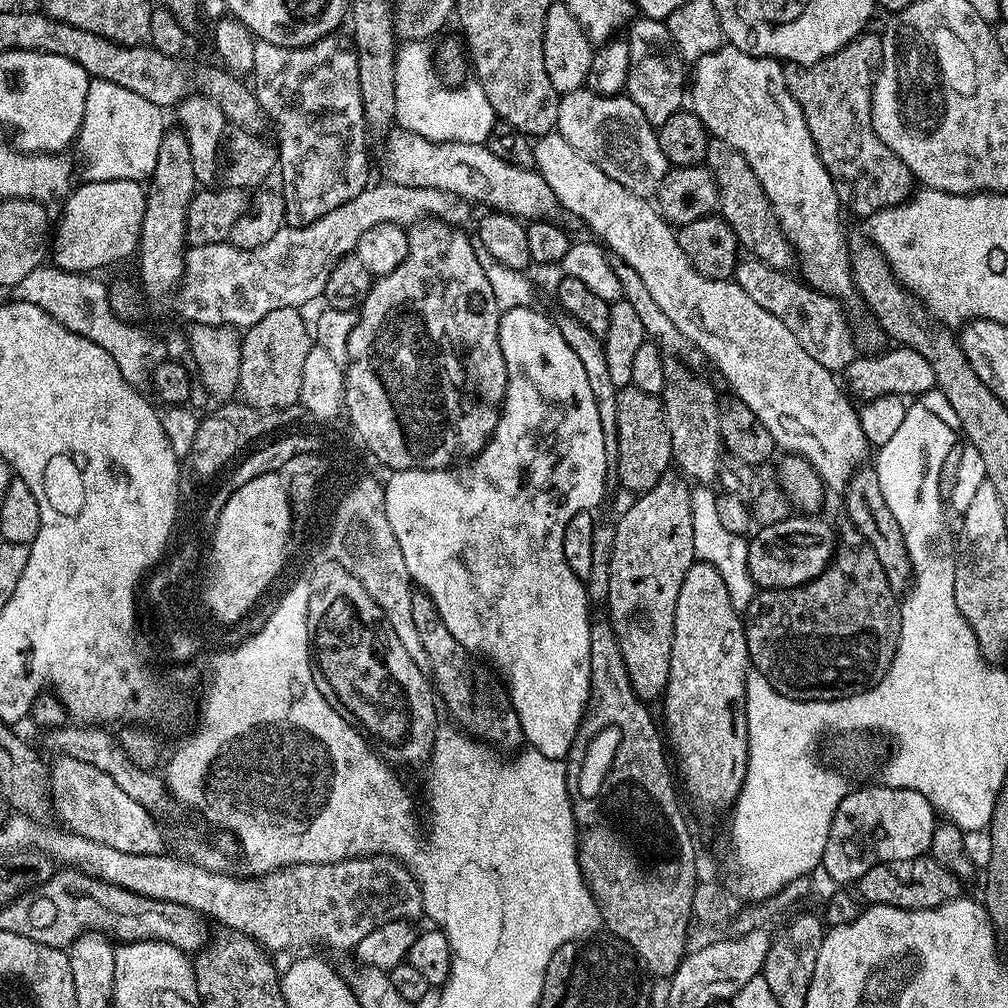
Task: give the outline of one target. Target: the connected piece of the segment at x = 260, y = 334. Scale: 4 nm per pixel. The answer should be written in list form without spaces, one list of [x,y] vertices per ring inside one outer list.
[[[299,308],[270,310],[262,322],[243,333],[238,392],[250,407],[279,409],[300,402],[302,366],[306,363],[306,354],[314,347],[314,336],[309,321],[308,324],[304,321],[304,314]]]

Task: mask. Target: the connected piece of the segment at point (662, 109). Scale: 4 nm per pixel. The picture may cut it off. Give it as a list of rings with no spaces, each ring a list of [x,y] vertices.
[[[647,18],[635,19],[627,29],[626,41],[629,46],[629,76],[626,94],[646,114],[654,126],[666,122],[670,114],[681,111],[686,100],[686,61],[676,49],[676,43],[667,23]]]

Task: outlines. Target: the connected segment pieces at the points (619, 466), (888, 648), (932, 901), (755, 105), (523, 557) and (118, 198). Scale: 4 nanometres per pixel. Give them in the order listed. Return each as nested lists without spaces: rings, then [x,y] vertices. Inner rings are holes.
[[[631,386],[619,389],[616,393],[618,404],[618,458],[614,474],[620,478],[620,484],[629,488],[632,494],[649,492],[650,489],[669,471],[673,463],[670,446],[670,430],[664,417],[664,402],[660,396],[646,394],[646,390],[638,390]]]
[[[848,526],[845,529],[845,532],[839,533],[836,555],[833,556],[831,564],[825,568],[822,574],[818,574],[810,582],[793,588],[766,588],[757,591],[756,597],[748,604],[744,633],[748,643],[748,659],[751,667],[760,672],[762,678],[766,678],[766,682],[770,682],[770,686],[774,686],[774,690],[795,700],[844,700],[847,696],[862,694],[874,687],[884,677],[886,670],[890,670],[890,666],[894,662],[894,654],[900,641],[900,604],[897,593],[886,578],[886,570],[882,570],[882,562],[878,562],[878,554],[874,554],[874,546],[866,543],[863,534],[856,528]]]
[[[930,854],[913,860],[899,860],[865,867],[859,877],[859,884],[859,899],[868,906],[881,904],[906,910],[922,910],[923,908],[937,908],[951,900],[959,900],[962,896],[961,881],[951,876]]]
[[[725,46],[695,61],[690,72],[690,108],[713,137],[725,140],[738,150],[754,170],[782,229],[802,264],[803,279],[820,293],[835,298],[853,295],[854,283],[848,253],[849,229],[844,229],[844,216],[834,182],[822,166],[822,158],[814,146],[814,138],[806,126],[802,106],[790,94],[784,77],[785,65],[769,56],[751,56],[742,50]]]
[[[512,308],[509,312],[507,309],[500,317],[498,340],[506,362],[508,389],[504,395],[504,407],[500,410],[500,421],[494,434],[488,439],[488,444],[463,466],[393,471],[389,475],[392,477],[383,481],[386,518],[390,518],[390,530],[394,530],[394,538],[398,538],[398,550],[402,550],[403,561],[406,562],[406,569],[409,570],[413,585],[419,586],[428,599],[434,602],[442,622],[446,622],[446,630],[450,630],[450,634],[454,634],[454,638],[462,642],[465,650],[485,661],[493,660],[504,671],[503,679],[506,681],[508,696],[518,714],[525,741],[535,751],[546,754],[546,758],[564,760],[572,751],[572,743],[575,742],[580,732],[580,724],[589,709],[588,699],[592,693],[590,630],[594,620],[593,617],[588,617],[590,601],[585,581],[579,580],[574,570],[570,570],[570,562],[566,562],[562,546],[566,522],[570,522],[574,514],[596,510],[603,502],[604,483],[608,480],[608,474],[610,478],[610,467],[606,460],[598,402],[594,402],[594,393],[590,390],[590,381],[586,379],[586,370],[582,362],[578,362],[578,354],[574,354],[574,350],[570,350],[566,343],[566,338],[562,338],[555,319],[547,320],[542,313],[535,312],[532,308]]]
[[[114,179],[85,181],[68,194],[63,203],[64,212],[56,235],[52,240],[51,261],[64,272],[90,274],[94,270],[122,260],[137,251],[141,236],[142,218],[145,217],[147,191],[137,180]]]

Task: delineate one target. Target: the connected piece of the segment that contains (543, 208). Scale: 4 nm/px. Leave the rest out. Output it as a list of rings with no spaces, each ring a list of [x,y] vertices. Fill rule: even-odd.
[[[403,130],[393,131],[387,140],[388,165],[384,168],[387,183],[446,190],[473,205],[488,204],[484,206],[495,206],[520,218],[552,218],[558,212],[554,190],[546,186],[546,178],[542,178],[535,167],[514,166],[498,158],[498,154],[485,145],[466,142],[435,144],[433,140]]]

